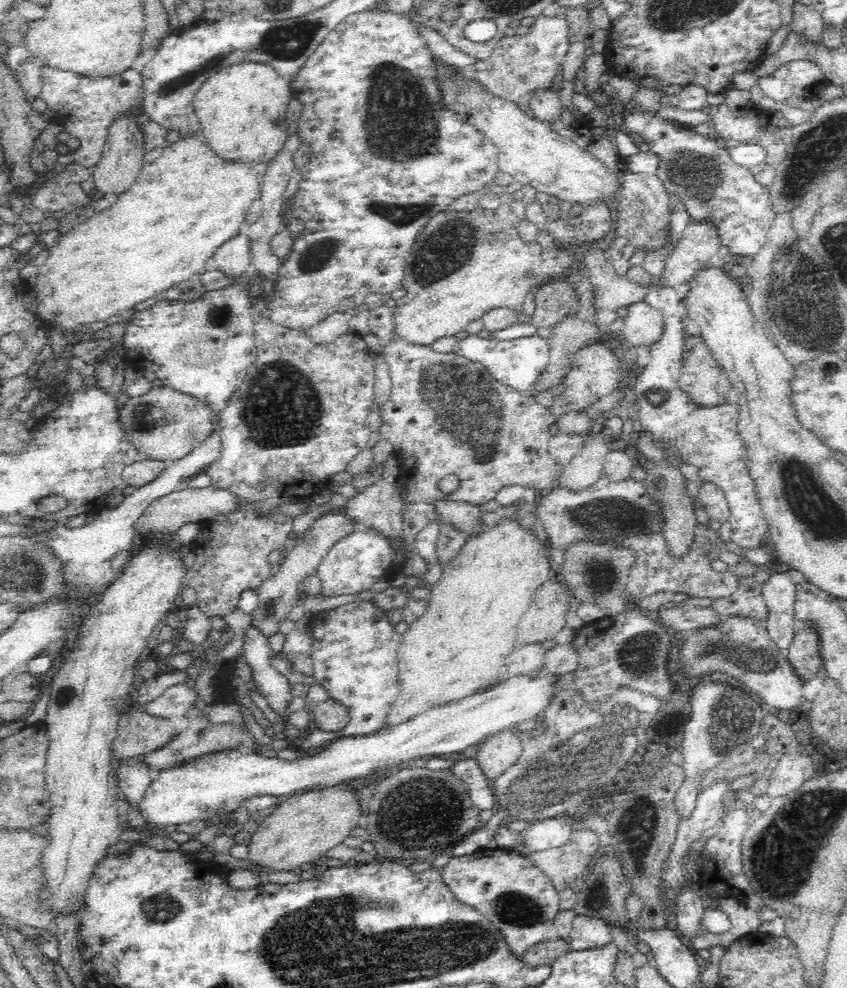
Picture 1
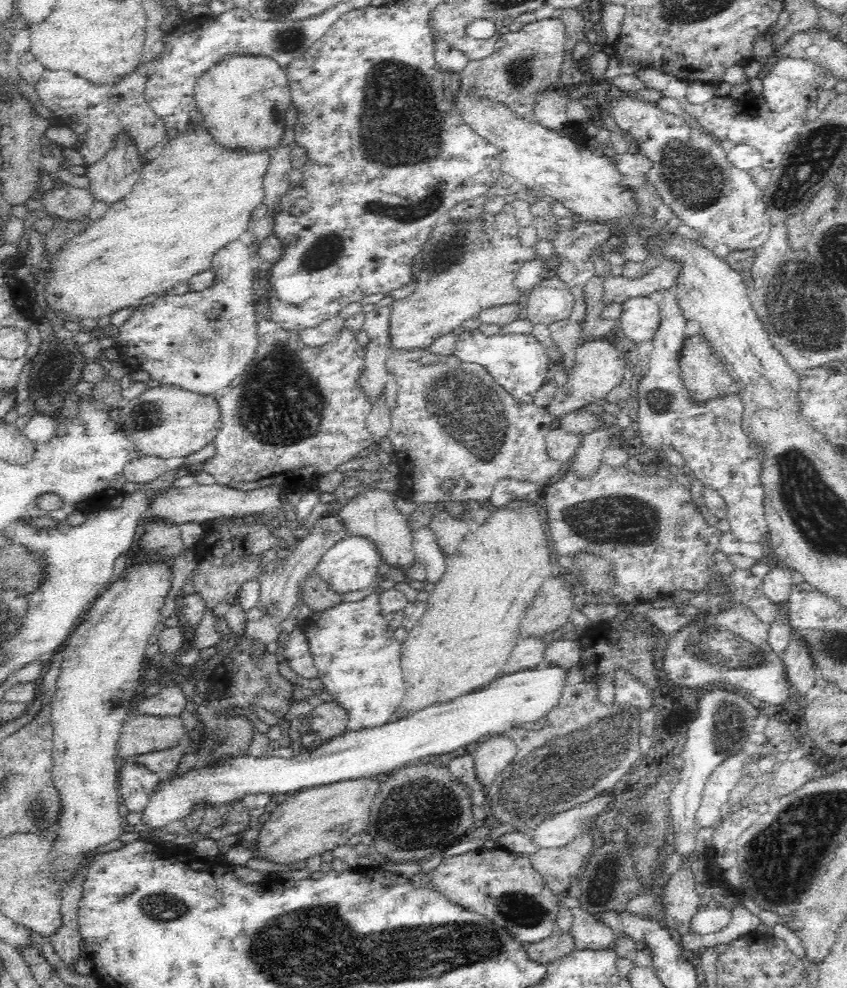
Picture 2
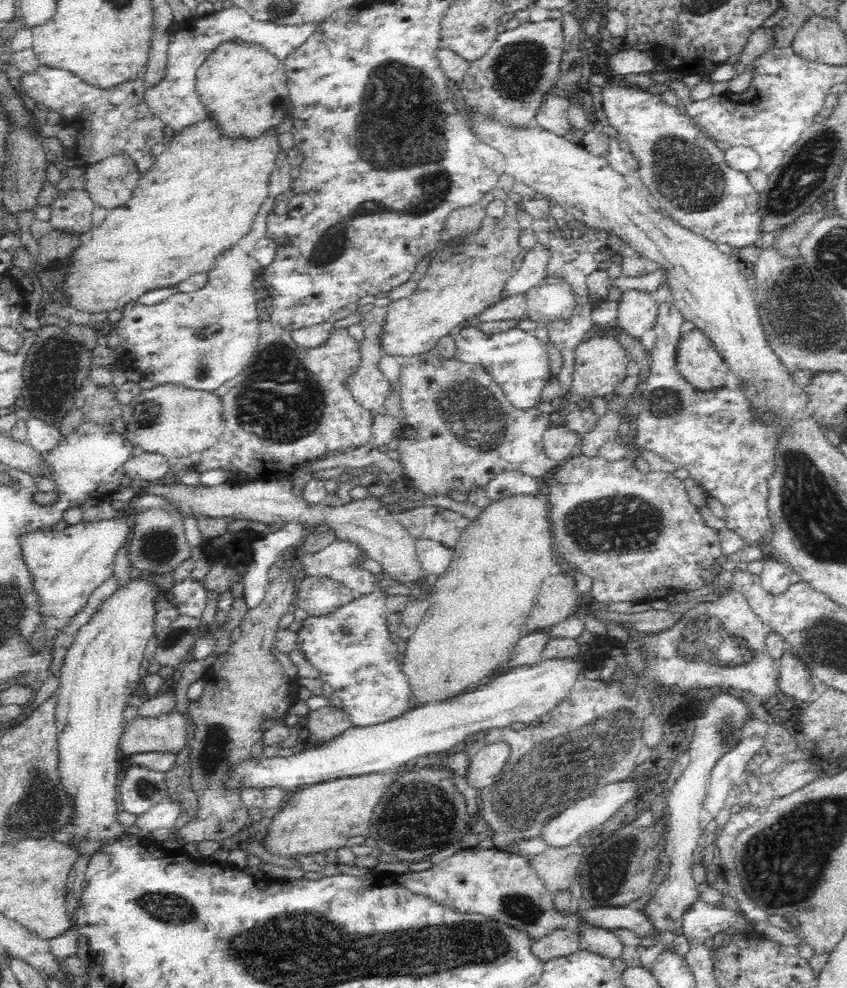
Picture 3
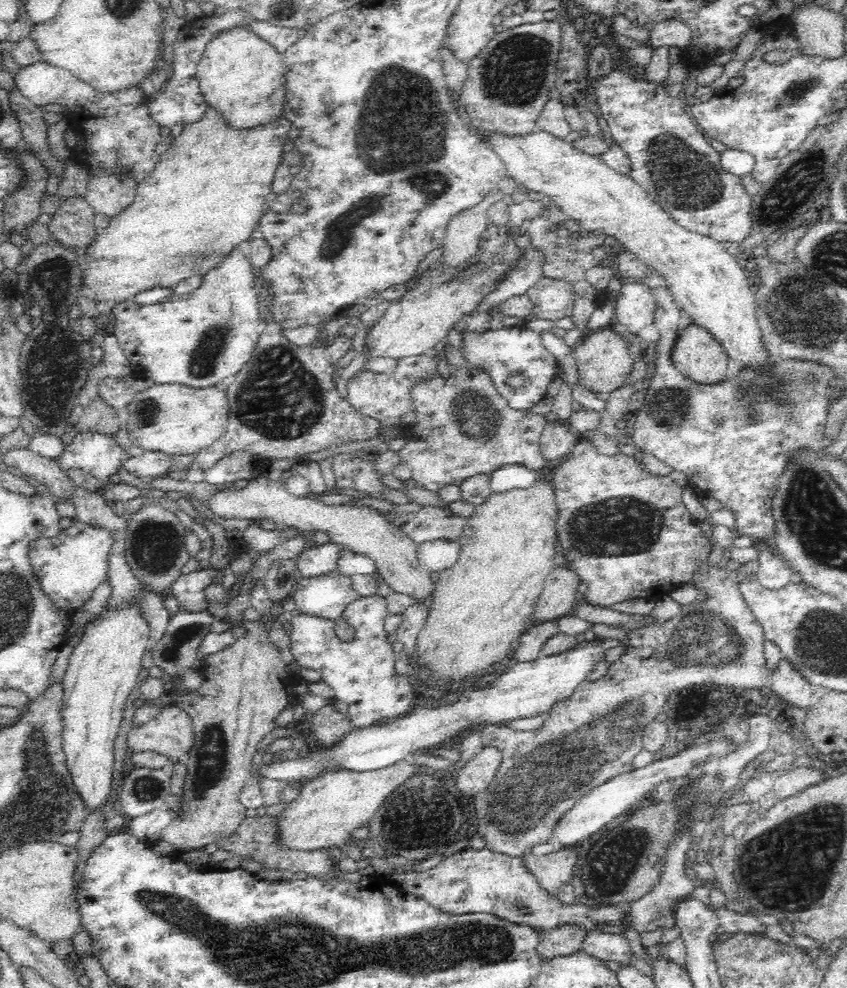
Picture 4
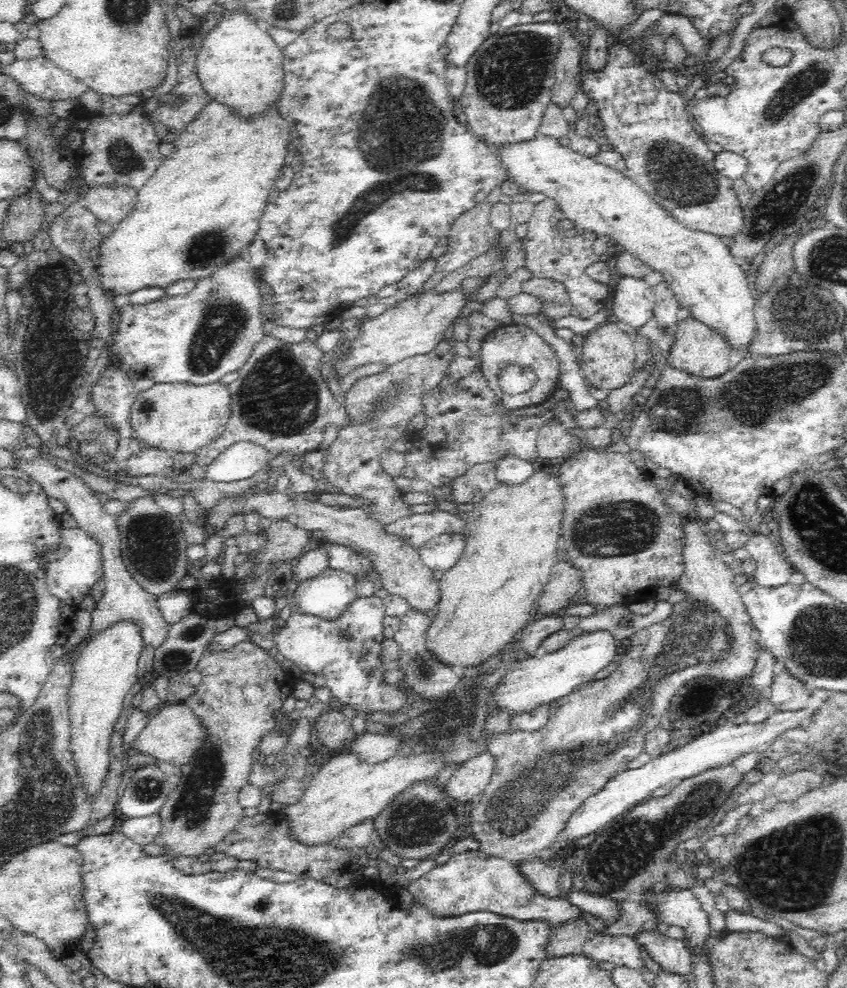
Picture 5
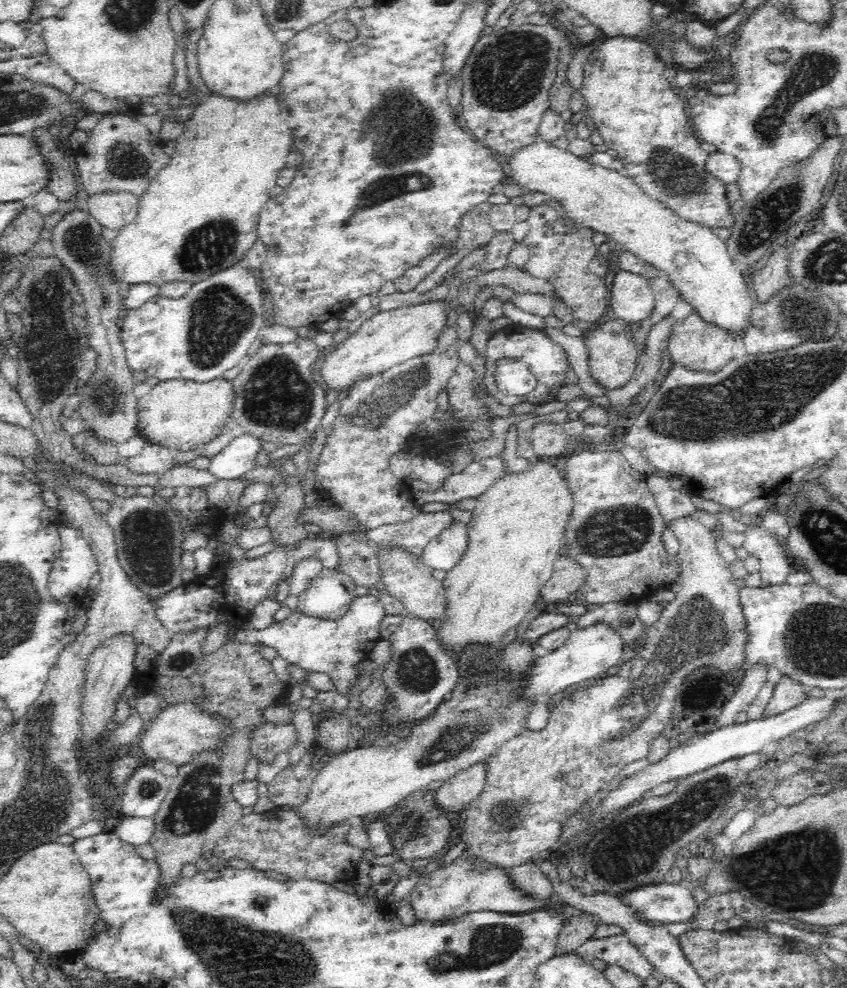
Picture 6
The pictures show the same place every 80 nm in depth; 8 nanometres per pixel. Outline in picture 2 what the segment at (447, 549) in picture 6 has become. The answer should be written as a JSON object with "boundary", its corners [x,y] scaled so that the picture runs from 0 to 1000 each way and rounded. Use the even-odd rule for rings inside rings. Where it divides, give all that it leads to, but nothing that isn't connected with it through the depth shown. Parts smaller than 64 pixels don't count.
{"boundary":[[[501,533],[486,541],[490,567],[494,567],[504,579],[504,592],[511,593],[524,581],[528,564],[522,561],[508,533]]]}

